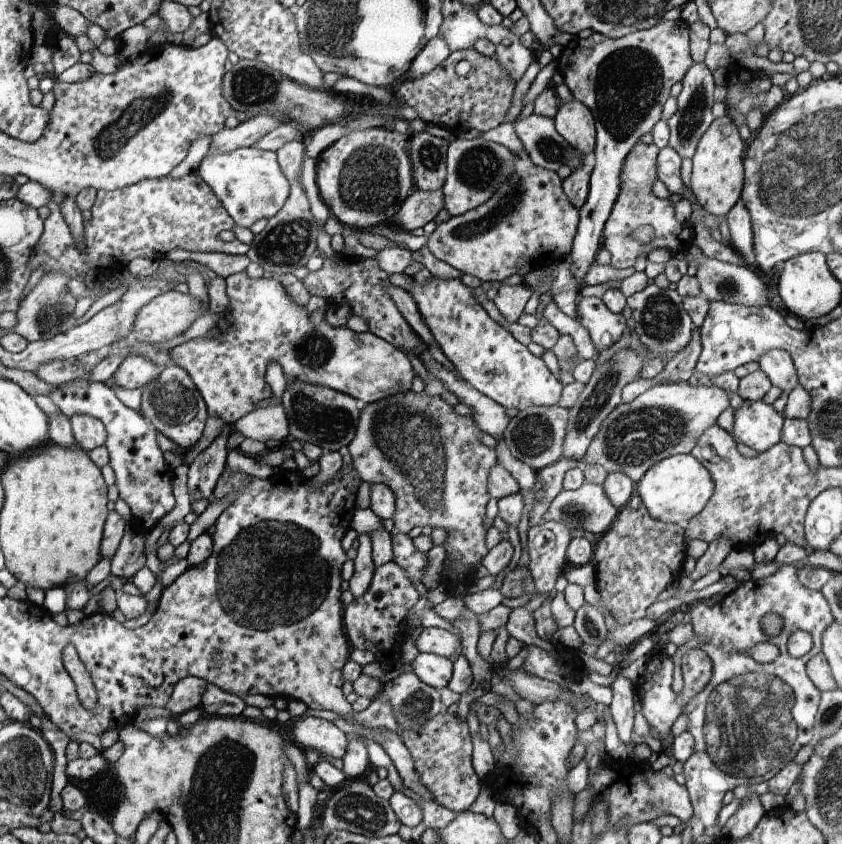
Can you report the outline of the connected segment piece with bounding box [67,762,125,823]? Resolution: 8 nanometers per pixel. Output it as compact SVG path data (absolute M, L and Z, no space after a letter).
M109 762L104 772L88 780L70 776L67 776L67 780L68 783L78 786L86 797L85 811L98 813L108 822L113 822L118 804L125 796L125 788L114 770L114 763Z

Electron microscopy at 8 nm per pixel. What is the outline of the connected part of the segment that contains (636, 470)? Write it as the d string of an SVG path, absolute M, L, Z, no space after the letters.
M660 384L630 403L619 405L602 420L598 434L583 456L584 465L598 464L607 473L622 472L637 483L662 459L692 451L718 417L730 407L728 390L716 385Z

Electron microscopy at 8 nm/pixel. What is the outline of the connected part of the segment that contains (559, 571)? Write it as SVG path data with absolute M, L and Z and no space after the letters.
M555 521L529 528L529 569L538 592L554 592L558 576L563 575L567 562L567 548L574 528Z

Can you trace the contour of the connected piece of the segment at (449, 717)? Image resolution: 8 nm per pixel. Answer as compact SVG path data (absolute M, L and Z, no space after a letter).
M443 710L428 724L420 726L418 732L412 730L402 734L402 740L414 758L414 766L424 788L428 788L434 801L452 812L469 810L480 794L481 780L474 770L473 742L466 720Z

